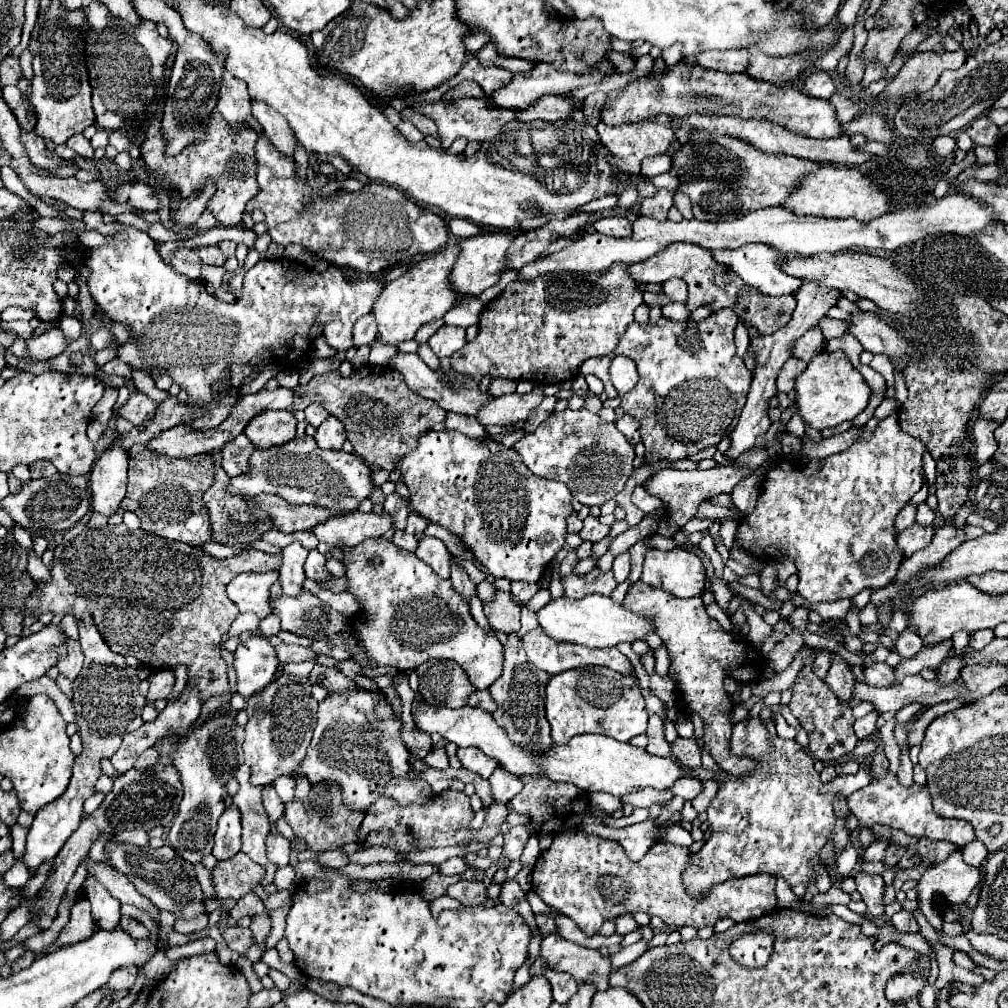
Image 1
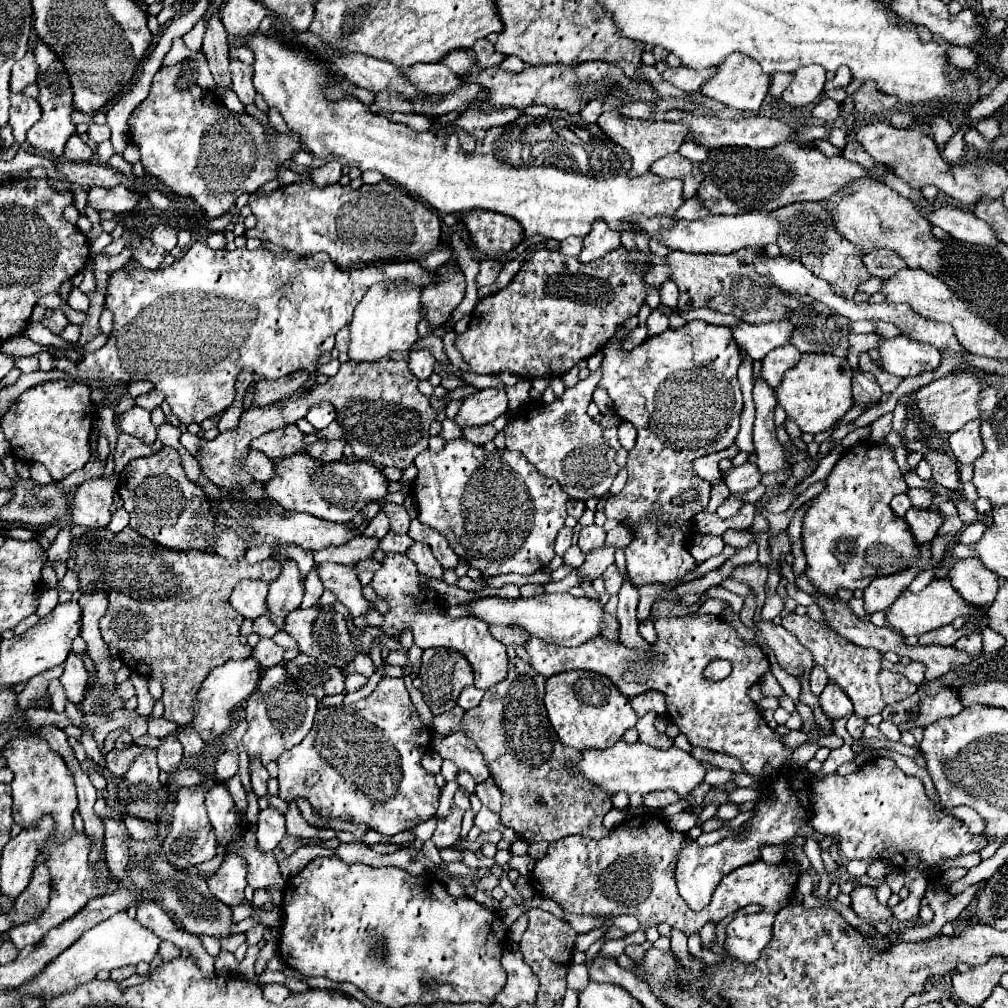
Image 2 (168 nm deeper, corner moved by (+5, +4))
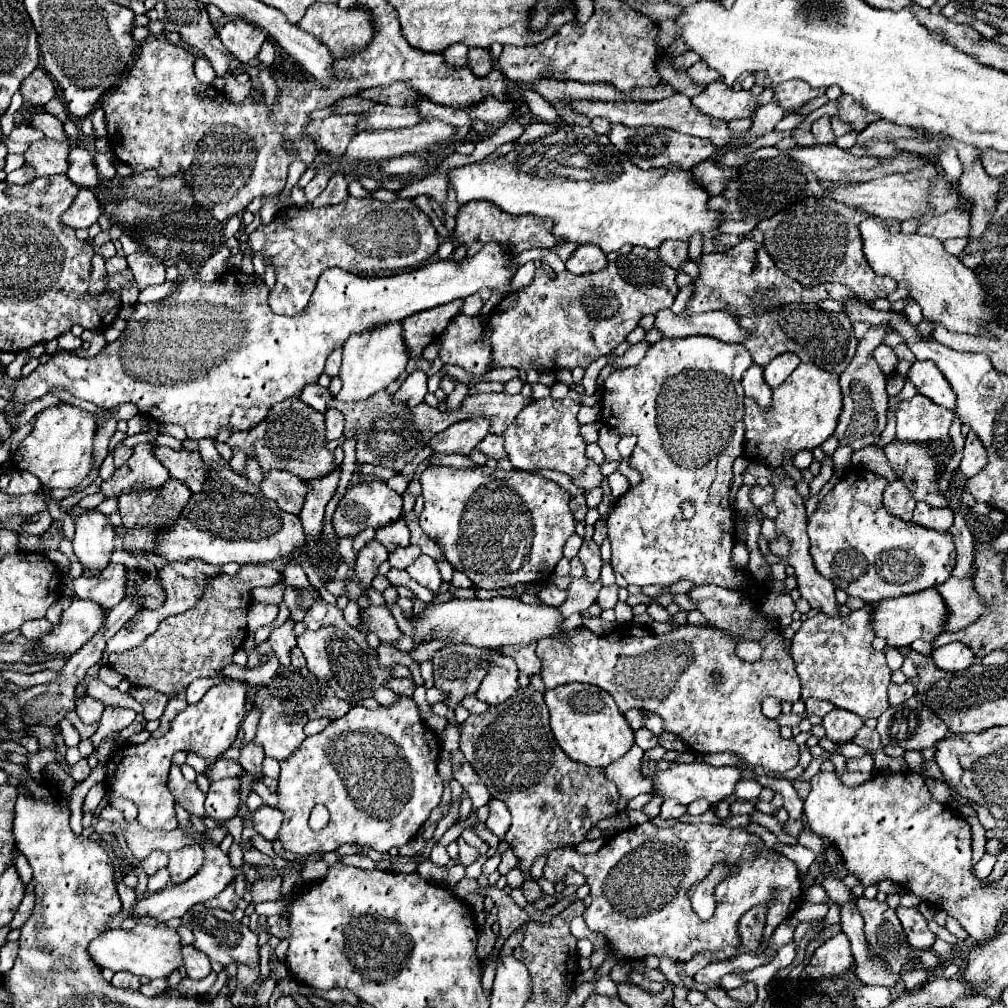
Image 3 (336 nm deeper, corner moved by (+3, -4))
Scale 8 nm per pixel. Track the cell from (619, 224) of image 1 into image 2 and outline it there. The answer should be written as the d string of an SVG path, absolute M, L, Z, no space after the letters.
M597 221L597 223L593 223L593 231L583 239L583 251L577 259L583 263L601 259L603 255L617 249L619 245L621 245L621 235L617 231L611 231L609 227L605 227L605 223Z

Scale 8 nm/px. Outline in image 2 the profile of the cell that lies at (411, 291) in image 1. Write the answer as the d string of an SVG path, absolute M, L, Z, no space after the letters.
M393 285L371 287L361 303L355 307L353 319L349 323L349 359L353 363L363 361L381 361L387 359L393 351L409 351L417 341L417 325L421 321L421 291L413 285Z

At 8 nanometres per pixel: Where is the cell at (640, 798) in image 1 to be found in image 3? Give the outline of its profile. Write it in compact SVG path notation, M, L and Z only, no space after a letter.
M667 799L667 801L663 801L663 805L661 805L659 817L661 817L661 819L679 819L681 815L685 815L685 811L687 811L687 807L683 807L681 803L675 803L673 799Z

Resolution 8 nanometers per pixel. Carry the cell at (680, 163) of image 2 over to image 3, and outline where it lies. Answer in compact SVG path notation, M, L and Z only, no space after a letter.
M703 161L691 169L695 181L707 189L709 195L719 195L723 191L723 179L727 179L729 169L719 169L713 161Z

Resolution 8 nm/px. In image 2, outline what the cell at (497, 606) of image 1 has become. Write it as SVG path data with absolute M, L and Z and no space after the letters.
M493 625L491 627L491 633L497 641L501 641L503 645L519 645L519 647L525 647L527 643L527 633L521 631L519 627L499 627L499 625Z

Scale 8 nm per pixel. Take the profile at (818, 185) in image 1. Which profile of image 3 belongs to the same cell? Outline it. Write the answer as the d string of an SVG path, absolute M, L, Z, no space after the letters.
M867 217L859 223L863 253L867 263L877 275L889 275L899 285L909 289L909 295L921 305L923 315L931 321L943 323L949 331L981 333L979 327L993 321L991 311L985 307L983 289L973 273L959 257L949 255L943 243L935 237L923 237L917 233L891 233L883 219Z

